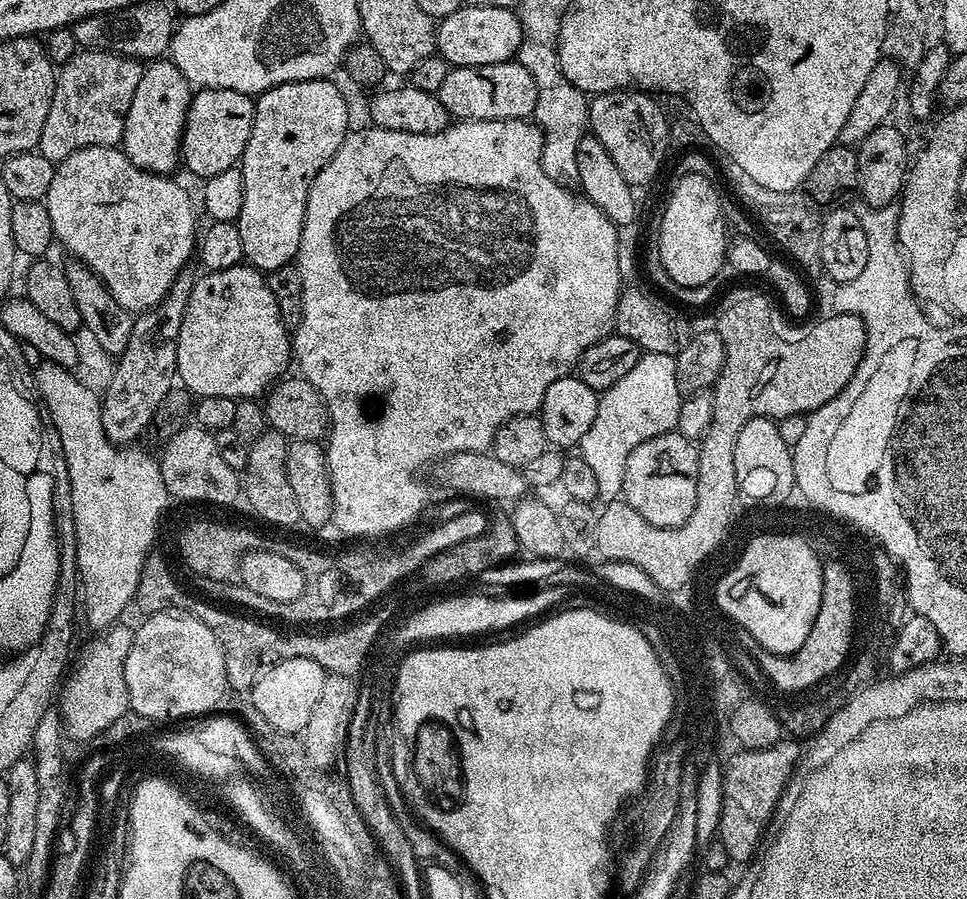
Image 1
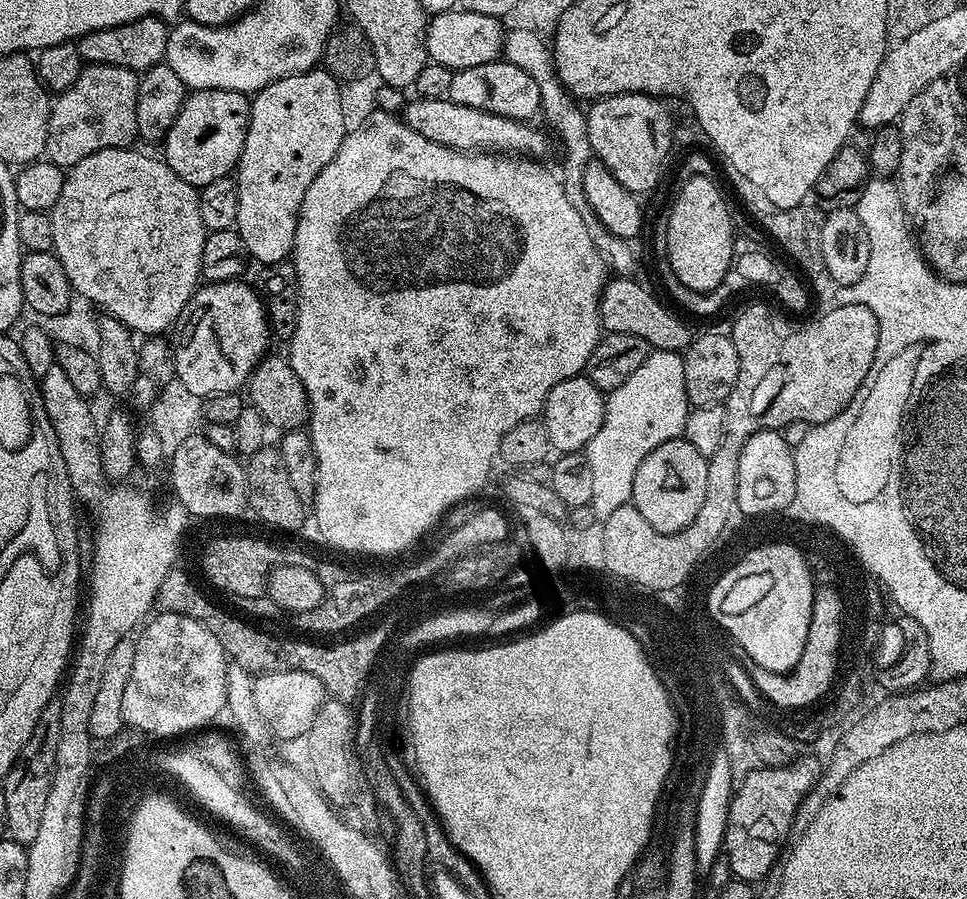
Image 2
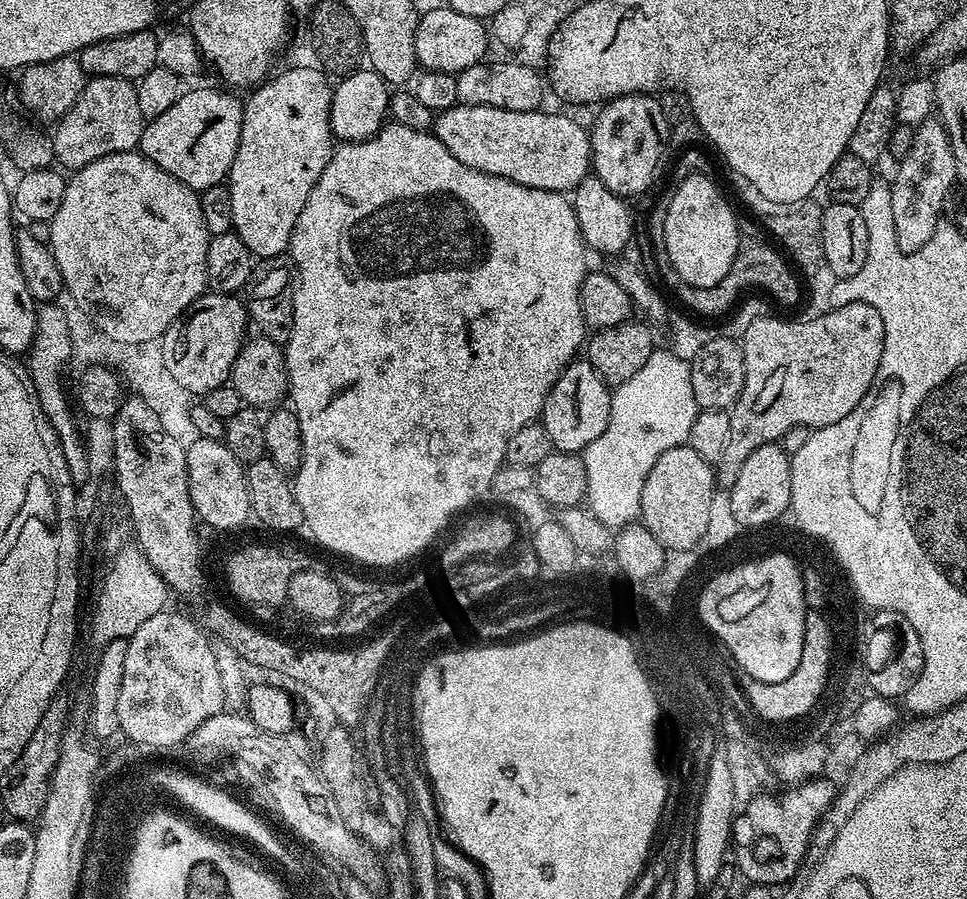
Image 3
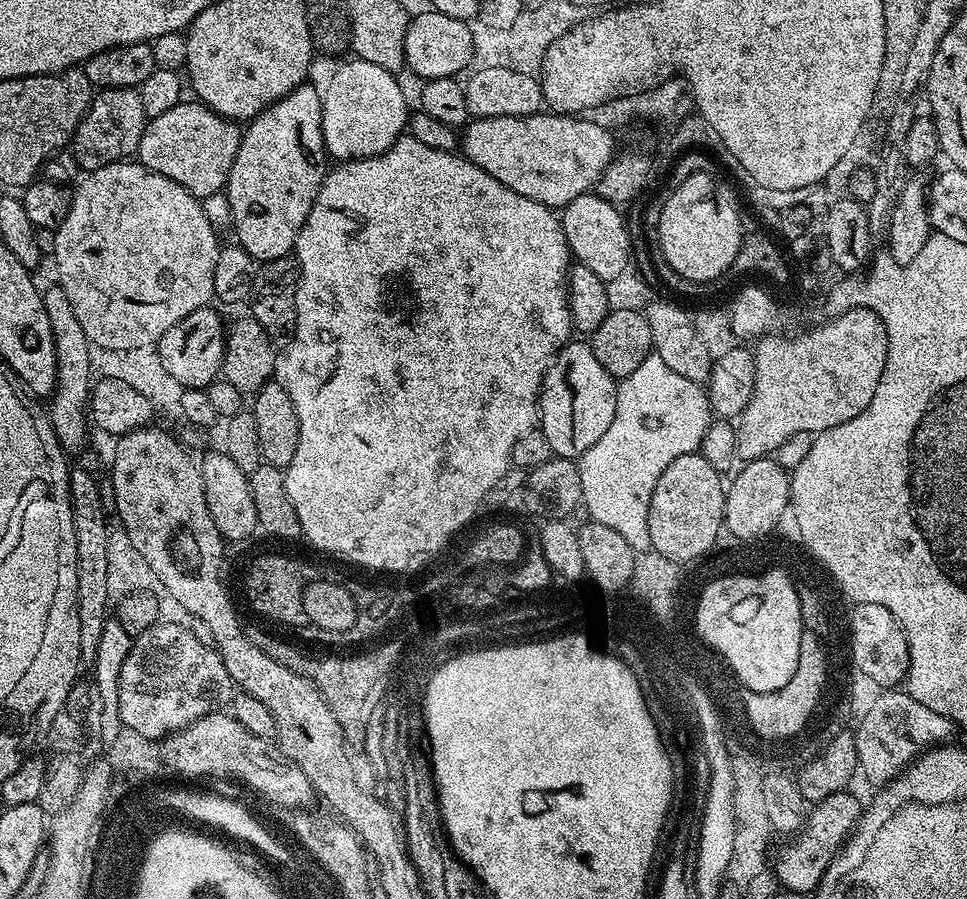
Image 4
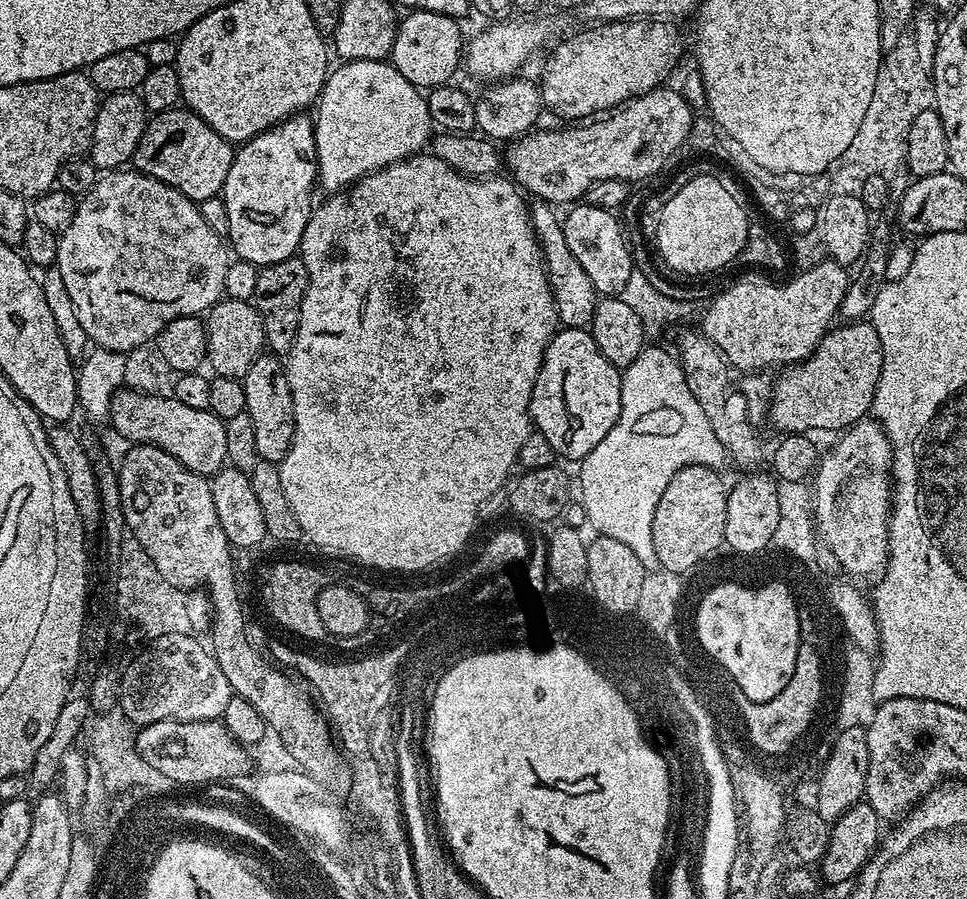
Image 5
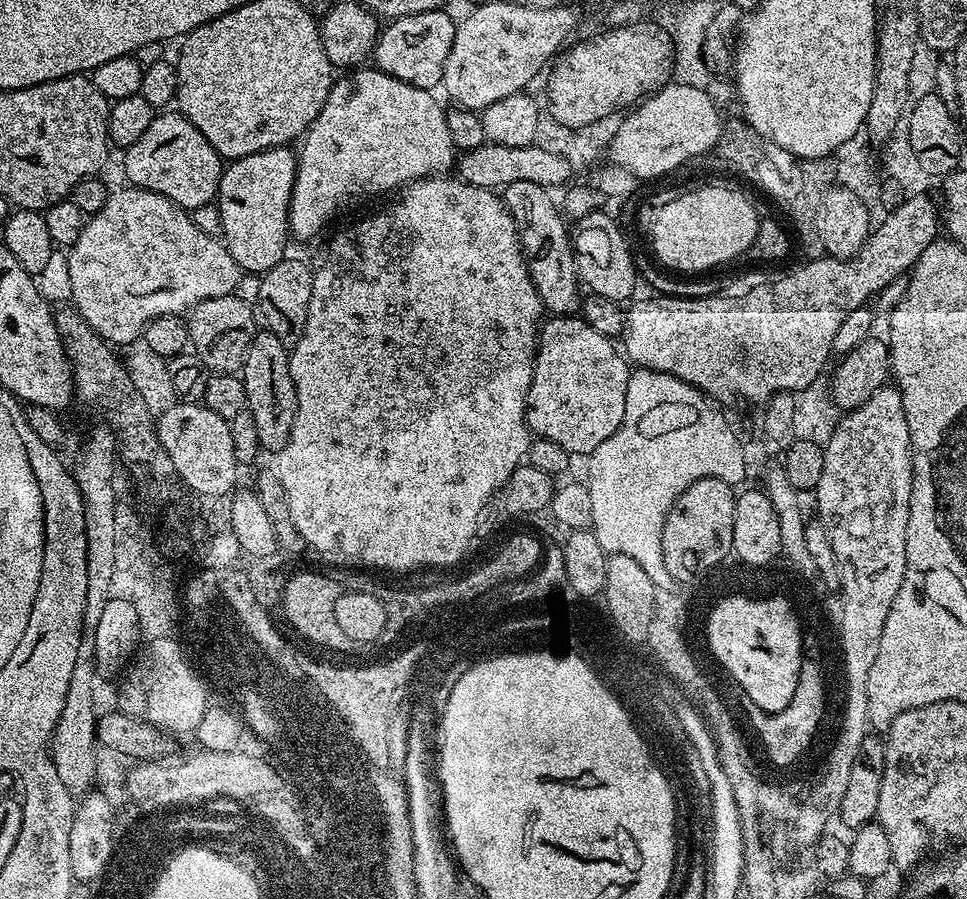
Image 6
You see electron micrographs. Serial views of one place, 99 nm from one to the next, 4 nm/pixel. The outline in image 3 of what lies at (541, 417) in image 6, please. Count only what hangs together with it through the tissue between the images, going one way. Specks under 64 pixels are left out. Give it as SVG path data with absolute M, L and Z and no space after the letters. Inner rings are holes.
M577 358L566 365L558 382L544 399L542 423L550 434L553 449L557 452L583 453L606 430L610 422L610 402L612 394L609 385L596 373L592 363L586 358Z

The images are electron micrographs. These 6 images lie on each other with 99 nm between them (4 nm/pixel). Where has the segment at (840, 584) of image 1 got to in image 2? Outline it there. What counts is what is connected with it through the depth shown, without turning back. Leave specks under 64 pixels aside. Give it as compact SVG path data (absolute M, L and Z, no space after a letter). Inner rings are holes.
M817 587L812 603L812 613L810 614L810 630L806 630L806 646L802 646L802 658L798 658L798 662L790 671L775 672L758 666L758 662L749 663L759 688L764 688L768 704L777 700L785 710L805 708L814 702L818 702L818 698L826 695L831 690L832 685L837 683L838 676L832 671L832 668L835 667L839 632L846 626L844 601L845 597L839 587Z

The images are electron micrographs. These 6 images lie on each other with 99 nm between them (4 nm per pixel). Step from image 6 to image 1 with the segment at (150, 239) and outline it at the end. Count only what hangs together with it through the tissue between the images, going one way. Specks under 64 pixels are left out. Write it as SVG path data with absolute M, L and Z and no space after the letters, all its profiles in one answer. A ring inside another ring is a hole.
M90 146L78 150L74 154L70 154L66 159L59 161L54 170L54 179L50 182L50 190L46 197L48 213L50 214L50 222L52 223L52 235L68 252L73 252L75 259L81 264L85 264L94 274L98 274L98 278L102 278L102 282L110 290L110 294L114 294L114 298L118 298L118 306L122 306L127 312L133 314L144 313L150 308L163 302L167 296L167 292L174 285L174 280L178 278L180 272L185 271L188 259L193 259L194 251L198 246L198 227L196 228L196 212L198 216L198 208L188 197L188 192L179 184L178 181L172 180L171 175L161 174L158 172L147 172L138 166L134 166L134 162L130 162L127 154L116 146Z

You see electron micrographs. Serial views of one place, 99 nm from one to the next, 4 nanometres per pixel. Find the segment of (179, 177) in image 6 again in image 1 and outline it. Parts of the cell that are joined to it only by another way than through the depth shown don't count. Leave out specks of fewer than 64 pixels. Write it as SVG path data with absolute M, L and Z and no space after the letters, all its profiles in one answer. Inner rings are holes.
M199 89L188 107L184 133L180 139L180 159L183 167L188 167L199 178L222 174L222 170L237 167L246 150L255 113L253 97L238 90Z

